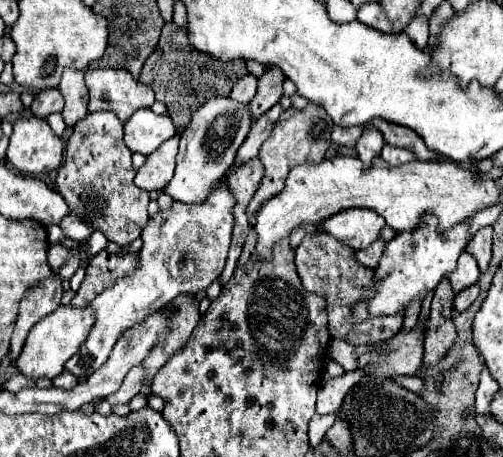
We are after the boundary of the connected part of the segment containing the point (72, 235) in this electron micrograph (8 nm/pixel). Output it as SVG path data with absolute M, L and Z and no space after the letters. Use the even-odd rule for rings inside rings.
M71 214L65 216L59 226L61 226L65 238L77 240L77 242L85 242L85 238L93 232L93 230L89 230L89 226L85 226L85 222L81 222L77 218L71 218Z

